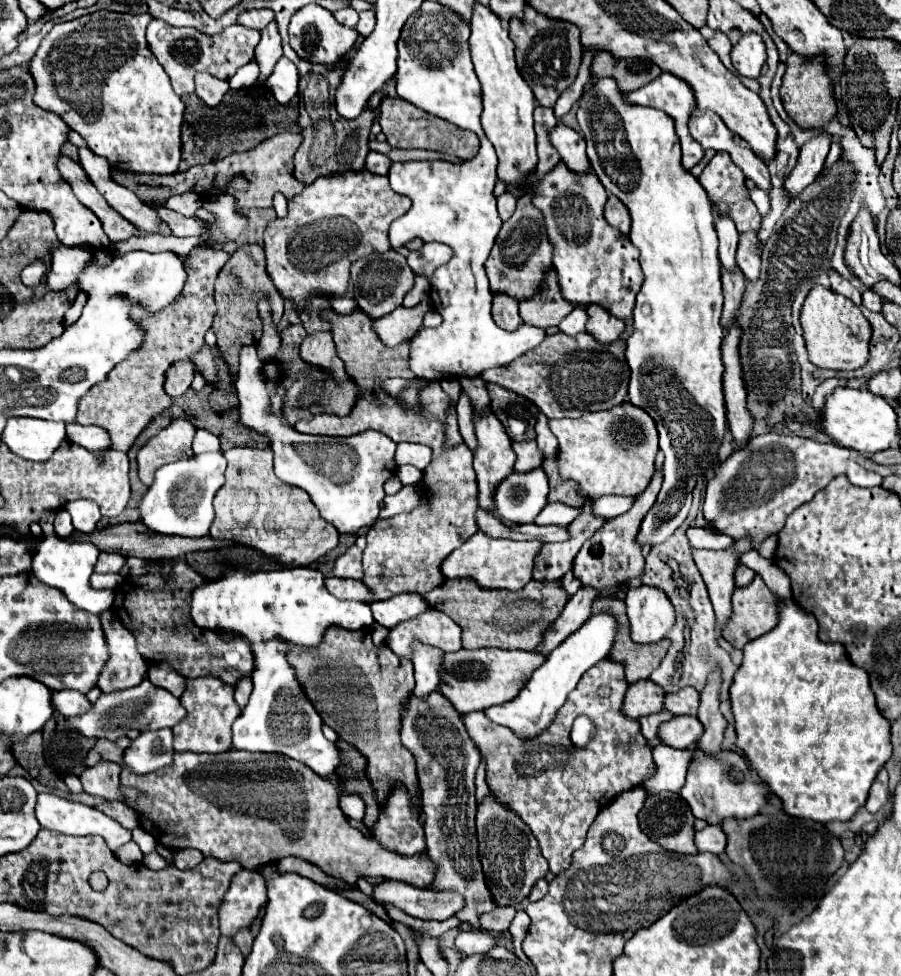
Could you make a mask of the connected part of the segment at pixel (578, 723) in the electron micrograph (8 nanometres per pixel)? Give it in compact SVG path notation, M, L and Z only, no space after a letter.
M580 715L574 719L574 725L572 725L572 733L570 733L570 741L574 747L582 749L588 745L588 741L594 737L594 725L590 723L588 717Z

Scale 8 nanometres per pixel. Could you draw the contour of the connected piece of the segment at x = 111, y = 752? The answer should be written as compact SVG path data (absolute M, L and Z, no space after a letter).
M120 737L118 741L108 741L108 739L98 739L94 749L88 753L86 757L86 767L96 765L98 761L114 761L114 763L122 763L124 751L128 749L130 739L128 737Z

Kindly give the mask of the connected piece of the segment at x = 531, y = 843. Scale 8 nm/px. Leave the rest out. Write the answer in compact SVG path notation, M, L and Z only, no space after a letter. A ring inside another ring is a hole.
M488 795L476 813L476 827L478 827L478 843L480 843L480 863L484 877L488 881L488 889L492 889L492 897L496 897L496 907L492 913L484 913L480 923L484 929L508 931L516 909L532 891L538 879L544 879L548 873L548 861L540 853L540 845L528 825L522 823L516 813L508 811L500 803L494 801L494 795ZM512 905L512 907L504 907Z

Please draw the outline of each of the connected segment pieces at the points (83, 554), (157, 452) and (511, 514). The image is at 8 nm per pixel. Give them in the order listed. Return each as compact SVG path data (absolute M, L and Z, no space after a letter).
M44 513L44 517L40 517L40 521L38 521L44 531L44 541L40 541L40 545L32 557L34 575L46 585L62 589L62 593L68 597L70 603L74 603L76 607L80 607L88 613L100 615L100 613L108 611L114 603L114 591L90 587L90 575L94 573L94 565L96 565L100 551L92 543L68 543L68 541L58 539L58 535L54 533L54 517L56 517L56 513Z
M174 419L168 427L164 427L156 437L152 437L138 451L138 477L144 485L150 485L154 479L154 471L160 465L192 457L192 439L196 427L184 419Z
M542 467L530 473L512 473L496 487L496 513L512 523L532 523L548 503L548 479Z

